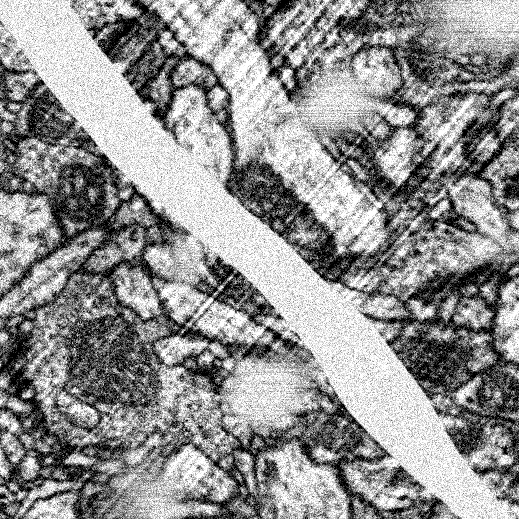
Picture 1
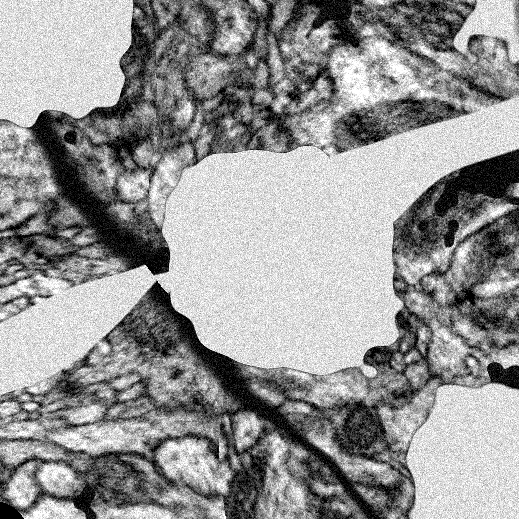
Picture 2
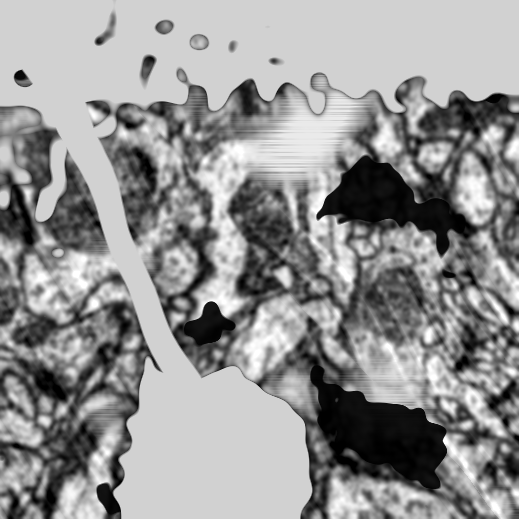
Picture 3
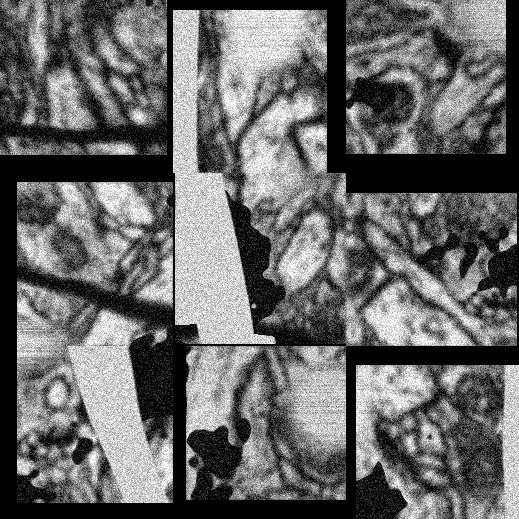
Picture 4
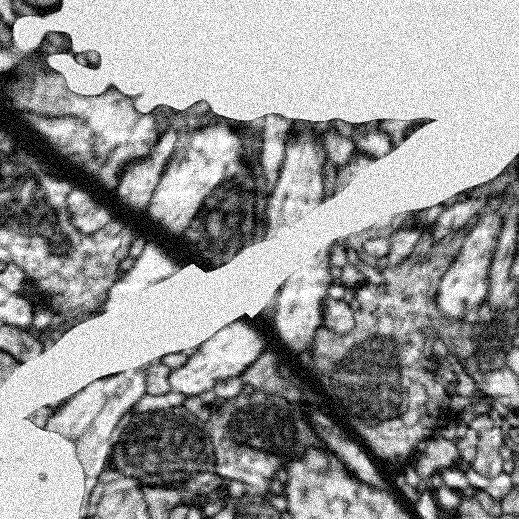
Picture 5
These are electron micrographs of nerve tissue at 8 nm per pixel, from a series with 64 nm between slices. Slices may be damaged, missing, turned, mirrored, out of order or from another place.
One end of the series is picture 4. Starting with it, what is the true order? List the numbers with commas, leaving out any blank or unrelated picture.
4, 1, 5, 3, 2

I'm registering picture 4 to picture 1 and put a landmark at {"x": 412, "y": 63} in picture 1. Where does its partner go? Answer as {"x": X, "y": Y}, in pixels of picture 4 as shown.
{"x": 41, "y": 207}

